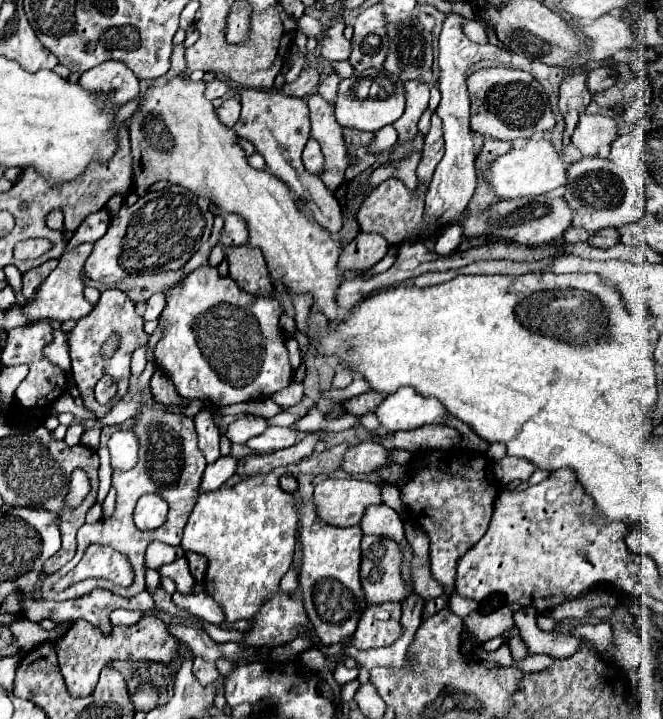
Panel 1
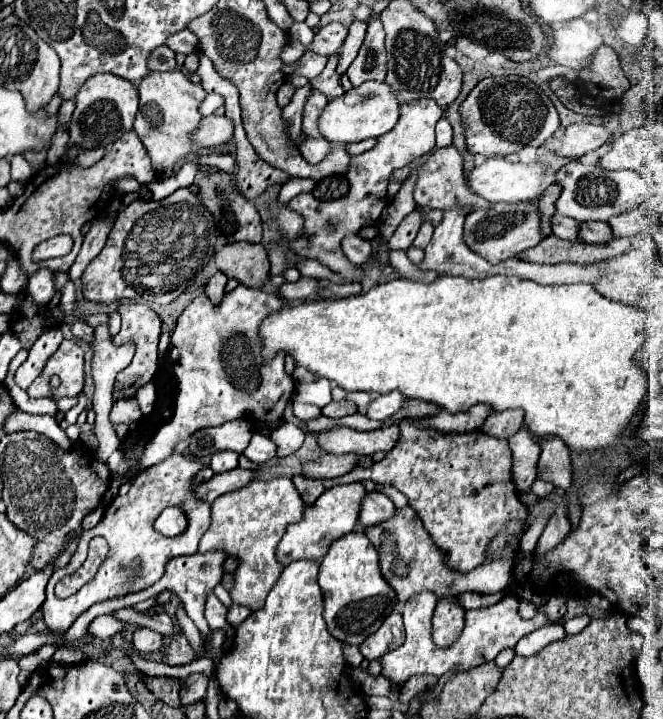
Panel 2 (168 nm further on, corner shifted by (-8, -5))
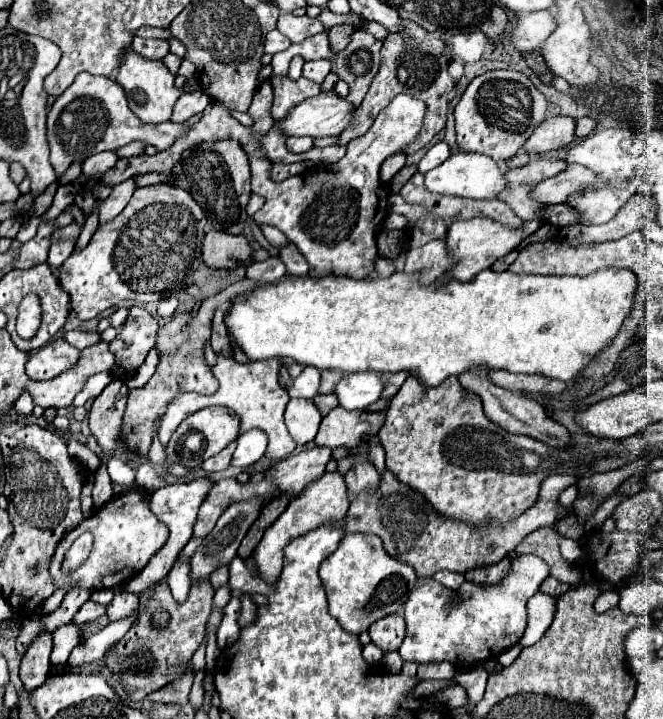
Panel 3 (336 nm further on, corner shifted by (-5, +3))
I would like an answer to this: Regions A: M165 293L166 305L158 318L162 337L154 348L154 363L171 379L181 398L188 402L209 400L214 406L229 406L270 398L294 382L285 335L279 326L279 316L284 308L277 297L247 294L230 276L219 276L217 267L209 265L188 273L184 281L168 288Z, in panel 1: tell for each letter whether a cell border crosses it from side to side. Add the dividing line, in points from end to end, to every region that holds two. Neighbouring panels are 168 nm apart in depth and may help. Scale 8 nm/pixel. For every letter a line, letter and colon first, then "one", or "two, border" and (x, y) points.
A: one

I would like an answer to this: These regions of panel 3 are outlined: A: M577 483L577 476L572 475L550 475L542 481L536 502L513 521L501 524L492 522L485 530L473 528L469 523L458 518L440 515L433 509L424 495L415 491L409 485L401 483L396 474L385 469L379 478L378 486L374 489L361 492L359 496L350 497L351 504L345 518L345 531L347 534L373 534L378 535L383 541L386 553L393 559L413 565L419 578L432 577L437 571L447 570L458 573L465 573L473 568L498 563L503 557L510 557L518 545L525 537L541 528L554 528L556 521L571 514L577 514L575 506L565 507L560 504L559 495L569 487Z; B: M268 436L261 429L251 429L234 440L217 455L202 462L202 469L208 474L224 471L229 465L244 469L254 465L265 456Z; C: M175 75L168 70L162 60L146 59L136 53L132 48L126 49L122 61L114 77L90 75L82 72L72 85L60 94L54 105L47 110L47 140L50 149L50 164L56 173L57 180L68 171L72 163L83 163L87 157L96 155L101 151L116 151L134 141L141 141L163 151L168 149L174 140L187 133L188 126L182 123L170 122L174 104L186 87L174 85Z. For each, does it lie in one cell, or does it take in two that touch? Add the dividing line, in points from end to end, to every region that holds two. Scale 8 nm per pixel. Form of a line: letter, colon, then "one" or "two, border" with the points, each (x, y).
A: one
B: two, border (237, 440), (229, 461), (230, 464)
C: two, border (114, 77), (123, 90), (130, 110), (142, 123), (158, 123), (168, 120)

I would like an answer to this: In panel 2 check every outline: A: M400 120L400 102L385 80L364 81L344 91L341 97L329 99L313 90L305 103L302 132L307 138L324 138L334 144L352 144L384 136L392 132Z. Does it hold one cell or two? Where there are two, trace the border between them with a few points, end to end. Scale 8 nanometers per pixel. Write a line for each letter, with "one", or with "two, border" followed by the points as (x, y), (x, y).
A: two, border (330, 99), (318, 120), (318, 129), (323, 137)

